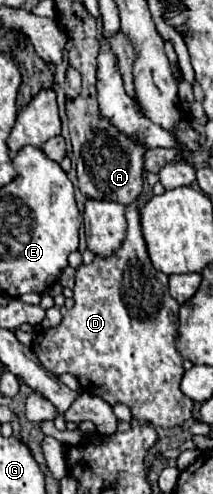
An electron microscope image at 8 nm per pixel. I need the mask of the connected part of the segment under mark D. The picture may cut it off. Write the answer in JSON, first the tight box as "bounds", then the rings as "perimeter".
{"bounds":[33,205,193,427],"perimeter":[[[131,205],[127,207],[127,237],[121,245],[119,251],[115,251],[111,257],[103,259],[103,257],[95,257],[91,265],[85,265],[85,267],[79,267],[77,269],[77,277],[75,277],[75,287],[73,287],[73,299],[75,299],[75,305],[73,309],[61,309],[61,323],[53,329],[45,329],[45,331],[39,331],[33,339],[33,351],[35,355],[39,357],[41,365],[47,367],[47,371],[55,373],[55,375],[61,375],[61,373],[69,373],[73,375],[79,385],[81,385],[81,391],[83,393],[89,393],[89,395],[99,395],[101,399],[105,399],[109,405],[115,405],[115,403],[123,403],[131,409],[131,415],[139,421],[145,421],[145,423],[151,423],[153,427],[175,427],[175,425],[181,425],[185,423],[191,415],[193,415],[193,401],[181,393],[179,389],[179,383],[181,383],[181,377],[183,377],[183,357],[181,353],[177,351],[175,347],[175,339],[177,339],[177,329],[179,329],[179,303],[175,303],[175,299],[169,295],[169,287],[167,287],[167,275],[153,269],[151,267],[151,261],[147,259],[147,247],[143,243],[143,233],[139,231],[139,209],[137,205]]]}

